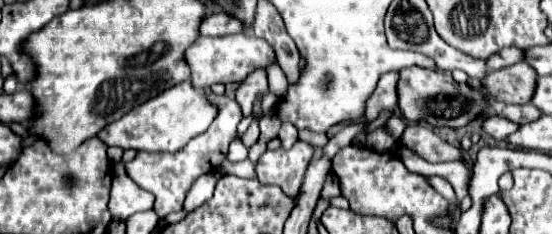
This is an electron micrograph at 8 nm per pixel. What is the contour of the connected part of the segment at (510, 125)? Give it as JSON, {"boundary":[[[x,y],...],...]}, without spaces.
{"boundary":[[[493,115],[493,117],[485,119],[483,129],[485,129],[485,133],[489,133],[495,139],[505,139],[505,137],[509,137],[509,133],[515,133],[519,129],[519,125],[501,115]]]}

